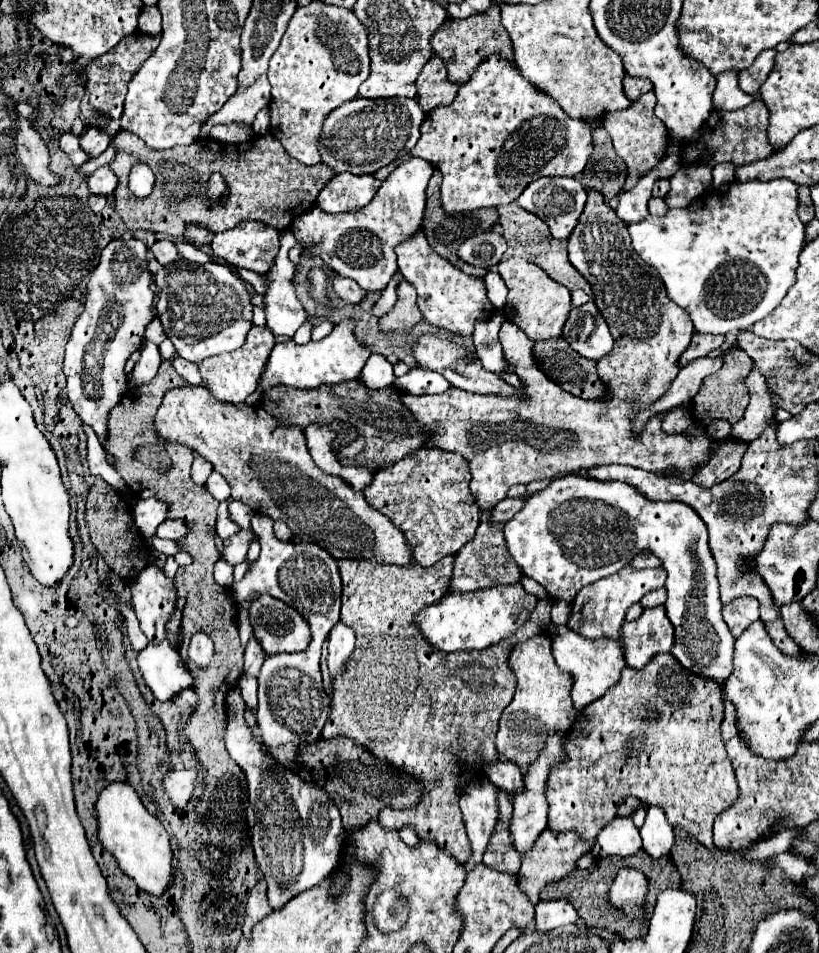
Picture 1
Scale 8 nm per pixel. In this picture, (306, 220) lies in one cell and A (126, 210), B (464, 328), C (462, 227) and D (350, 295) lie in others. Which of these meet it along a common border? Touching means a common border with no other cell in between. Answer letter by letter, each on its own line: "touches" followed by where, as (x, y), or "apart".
A: touches (301, 214)
B: touches (398, 244)
C: touches (425, 199)
D: touches (353, 280)

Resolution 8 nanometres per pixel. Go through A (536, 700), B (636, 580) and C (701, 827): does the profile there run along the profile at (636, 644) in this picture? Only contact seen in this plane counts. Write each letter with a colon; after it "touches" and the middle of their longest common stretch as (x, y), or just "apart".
A: apart
B: touches (619, 631)
C: touches (647, 661)

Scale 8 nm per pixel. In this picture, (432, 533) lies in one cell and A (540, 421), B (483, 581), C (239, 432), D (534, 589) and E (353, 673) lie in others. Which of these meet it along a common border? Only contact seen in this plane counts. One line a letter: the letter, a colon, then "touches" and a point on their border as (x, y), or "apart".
A: touches (469, 471)
B: touches (473, 537)
C: touches (390, 523)
D: apart
E: touches (432, 564)

